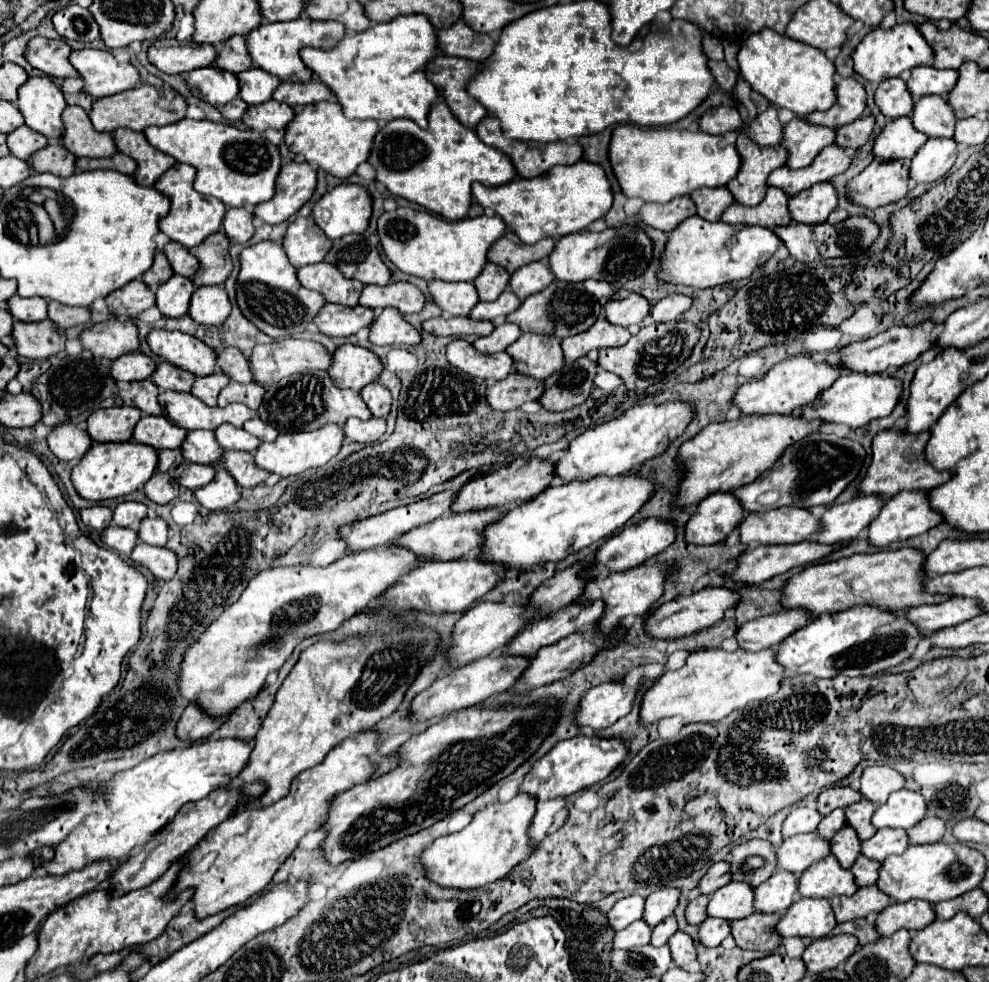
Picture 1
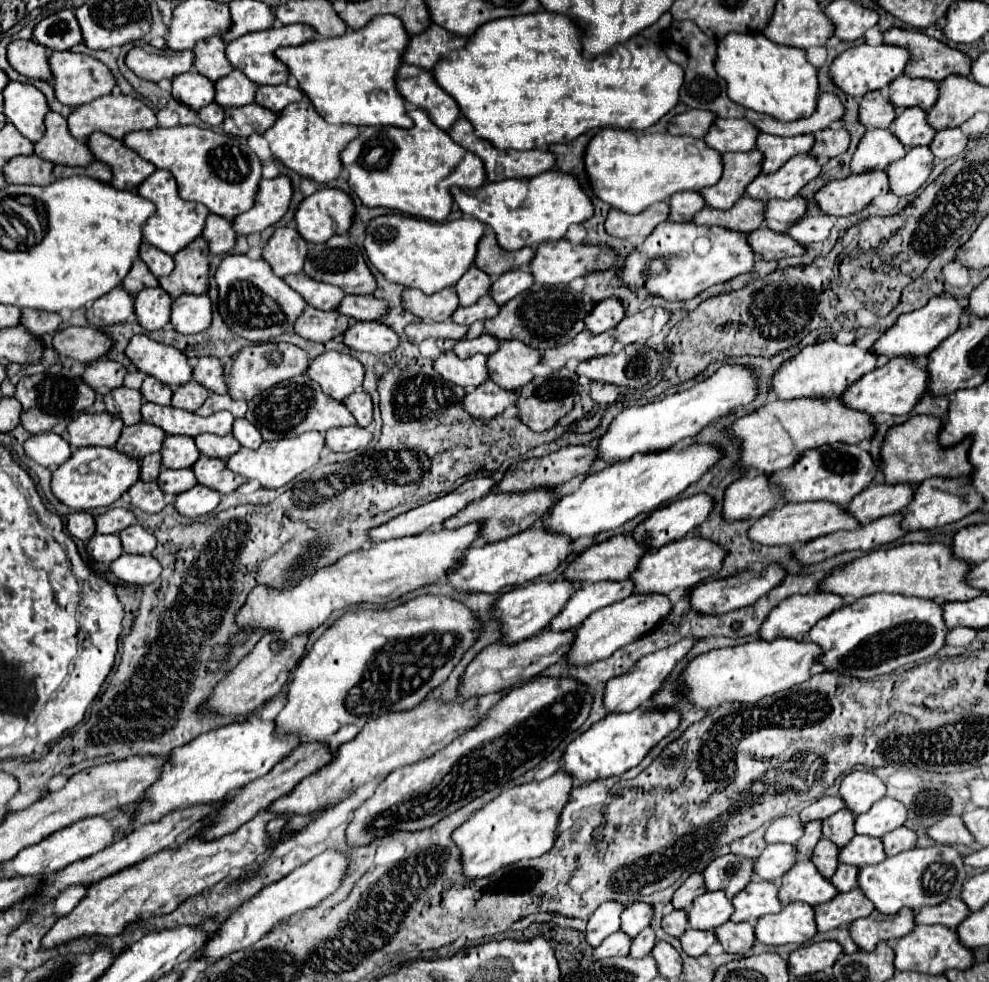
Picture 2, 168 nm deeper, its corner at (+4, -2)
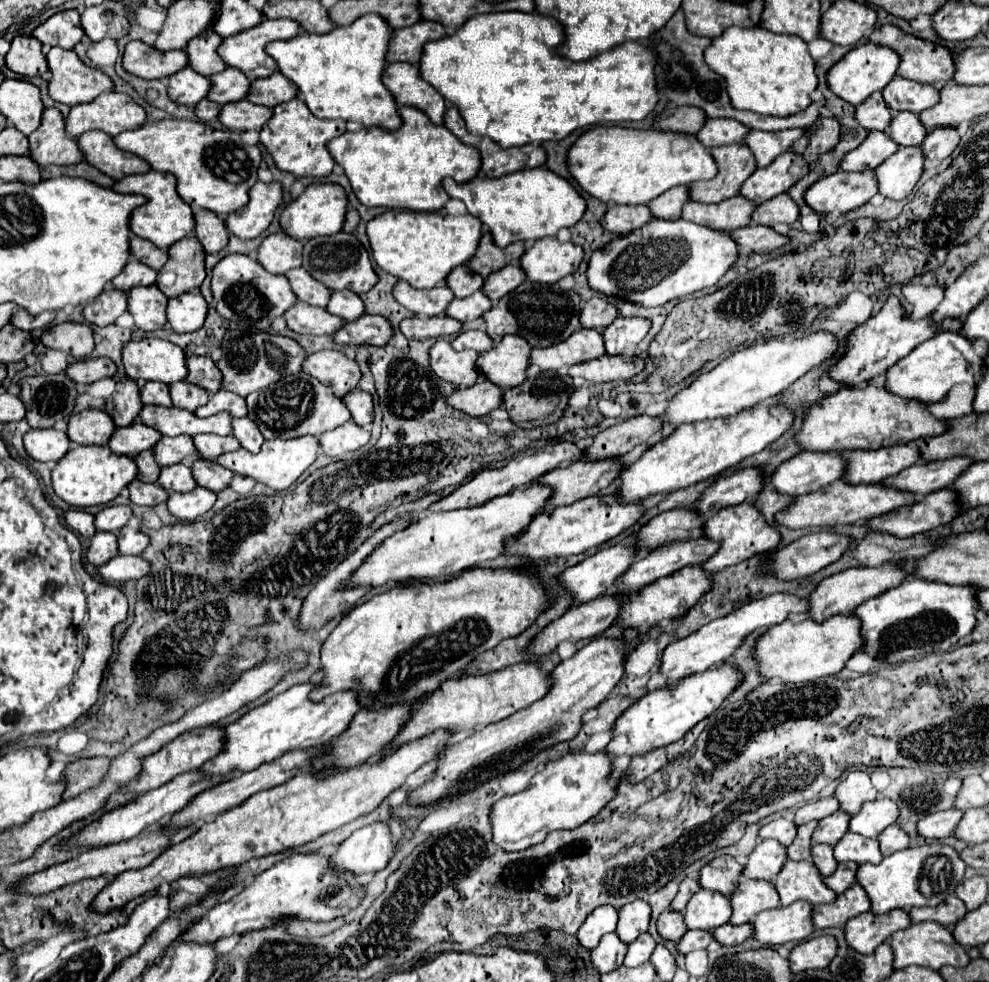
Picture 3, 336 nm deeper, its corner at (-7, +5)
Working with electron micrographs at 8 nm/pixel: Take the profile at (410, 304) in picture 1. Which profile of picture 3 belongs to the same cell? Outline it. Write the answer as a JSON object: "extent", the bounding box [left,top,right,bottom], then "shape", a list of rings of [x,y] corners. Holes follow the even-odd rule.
{"extent":[327,290,365,322],"shape":[[[341,290],[341,292],[333,292],[331,294],[327,310],[331,310],[331,314],[341,316],[347,322],[351,322],[351,320],[357,320],[359,316],[365,314],[365,304],[355,292]]]}

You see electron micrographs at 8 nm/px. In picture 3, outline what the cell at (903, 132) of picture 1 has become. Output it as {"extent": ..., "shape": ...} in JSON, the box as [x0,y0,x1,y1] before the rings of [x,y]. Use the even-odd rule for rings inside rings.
{"extent":[841,130,899,172],"shape":[[[871,130],[869,136],[863,140],[863,144],[855,150],[851,150],[841,160],[841,170],[845,172],[865,172],[871,168],[877,168],[883,164],[891,154],[895,154],[899,144],[887,134],[879,130]]]}

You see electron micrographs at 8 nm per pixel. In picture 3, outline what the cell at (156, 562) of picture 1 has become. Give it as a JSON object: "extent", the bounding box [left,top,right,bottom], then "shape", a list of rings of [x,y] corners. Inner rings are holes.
{"extent":[99,554,151,582],"shape":[[[117,554],[107,564],[99,566],[99,574],[105,578],[105,582],[127,582],[127,580],[139,580],[145,574],[151,572],[151,562],[141,556],[123,556]]]}

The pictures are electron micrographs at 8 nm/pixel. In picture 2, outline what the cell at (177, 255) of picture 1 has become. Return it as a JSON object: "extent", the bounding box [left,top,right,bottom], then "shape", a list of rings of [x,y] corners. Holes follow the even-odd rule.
{"extent":[140,243,174,277],"shape":[[[142,243],[140,245],[140,259],[146,263],[146,267],[152,271],[152,275],[156,277],[164,277],[164,275],[170,275],[172,269],[174,269],[174,261],[168,253],[148,245],[148,243]]]}

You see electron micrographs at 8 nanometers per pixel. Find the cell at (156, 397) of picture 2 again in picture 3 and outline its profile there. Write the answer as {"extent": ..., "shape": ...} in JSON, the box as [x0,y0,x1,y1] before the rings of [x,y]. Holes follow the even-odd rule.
{"extent":[141,382,171,406],"shape":[[[145,382],[141,386],[141,400],[143,404],[157,404],[157,406],[171,406],[169,386],[163,382]]]}

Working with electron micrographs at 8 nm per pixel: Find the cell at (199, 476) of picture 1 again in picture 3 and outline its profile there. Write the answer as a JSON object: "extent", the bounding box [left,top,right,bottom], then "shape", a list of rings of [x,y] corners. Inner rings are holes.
{"extent":[159,464,197,492],"shape":[[[175,464],[175,466],[165,466],[165,468],[161,468],[159,484],[161,484],[167,492],[189,492],[191,488],[197,486],[191,468],[187,468],[185,464]]]}

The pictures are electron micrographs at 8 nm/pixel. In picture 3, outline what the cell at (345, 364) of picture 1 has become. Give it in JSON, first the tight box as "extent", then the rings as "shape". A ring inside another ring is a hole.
{"extent":[303,350,361,398],"shape":[[[321,350],[307,356],[303,362],[303,372],[329,386],[339,398],[357,388],[361,380],[359,364],[339,350]]]}

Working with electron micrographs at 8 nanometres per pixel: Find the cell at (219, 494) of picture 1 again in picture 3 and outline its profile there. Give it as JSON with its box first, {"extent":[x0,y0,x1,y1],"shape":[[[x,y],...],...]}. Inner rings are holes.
{"extent":[167,488,217,520],"shape":[[[193,488],[191,492],[171,492],[167,506],[171,510],[173,516],[181,518],[181,520],[197,520],[199,516],[203,516],[207,510],[213,508],[217,500],[217,494],[207,490],[207,488]]]}

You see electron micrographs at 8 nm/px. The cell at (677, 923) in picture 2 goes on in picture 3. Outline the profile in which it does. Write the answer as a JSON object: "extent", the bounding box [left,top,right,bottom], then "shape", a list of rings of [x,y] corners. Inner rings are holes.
{"extent":[657,910,687,940],"shape":[[[667,910],[659,916],[657,920],[657,930],[663,938],[667,940],[681,940],[681,936],[687,932],[687,926],[685,926],[685,920],[683,920],[683,914],[675,912],[675,910]]]}

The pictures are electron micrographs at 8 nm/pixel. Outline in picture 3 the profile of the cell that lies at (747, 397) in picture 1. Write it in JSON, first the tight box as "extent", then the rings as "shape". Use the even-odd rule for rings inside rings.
{"extent":[827,296,961,386],"shape":[[[891,296],[879,314],[871,316],[867,322],[859,324],[855,330],[849,332],[845,354],[837,360],[837,364],[829,366],[827,376],[841,386],[863,386],[869,380],[885,374],[895,362],[899,362],[903,356],[907,356],[923,340],[931,338],[937,332],[959,330],[959,328],[961,328],[959,320],[945,320],[943,326],[933,324],[929,318],[907,320],[905,310],[901,308],[899,300],[895,296]]]}

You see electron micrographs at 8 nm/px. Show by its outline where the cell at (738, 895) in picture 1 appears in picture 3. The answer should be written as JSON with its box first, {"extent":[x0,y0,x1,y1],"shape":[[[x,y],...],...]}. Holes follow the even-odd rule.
{"extent":[683,890,731,930],"shape":[[[699,890],[689,900],[687,908],[683,910],[685,924],[689,930],[715,930],[721,924],[727,924],[731,918],[731,898],[723,896],[721,892]]]}

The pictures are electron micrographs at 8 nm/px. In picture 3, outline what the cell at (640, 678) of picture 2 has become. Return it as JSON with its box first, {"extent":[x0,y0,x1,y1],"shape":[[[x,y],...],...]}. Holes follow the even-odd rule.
{"extent":[659,594,807,688],"shape":[[[771,594],[765,600],[753,600],[741,608],[737,608],[729,616],[723,616],[715,622],[705,624],[701,630],[689,634],[683,640],[671,642],[663,652],[661,668],[659,668],[659,672],[665,676],[665,688],[677,688],[683,678],[697,674],[697,672],[705,672],[713,664],[725,662],[735,652],[735,648],[741,646],[741,642],[747,634],[751,634],[753,630],[757,630],[761,626],[771,626],[771,624],[783,622],[789,612],[805,614],[807,612],[807,600],[797,598],[793,594]]]}

